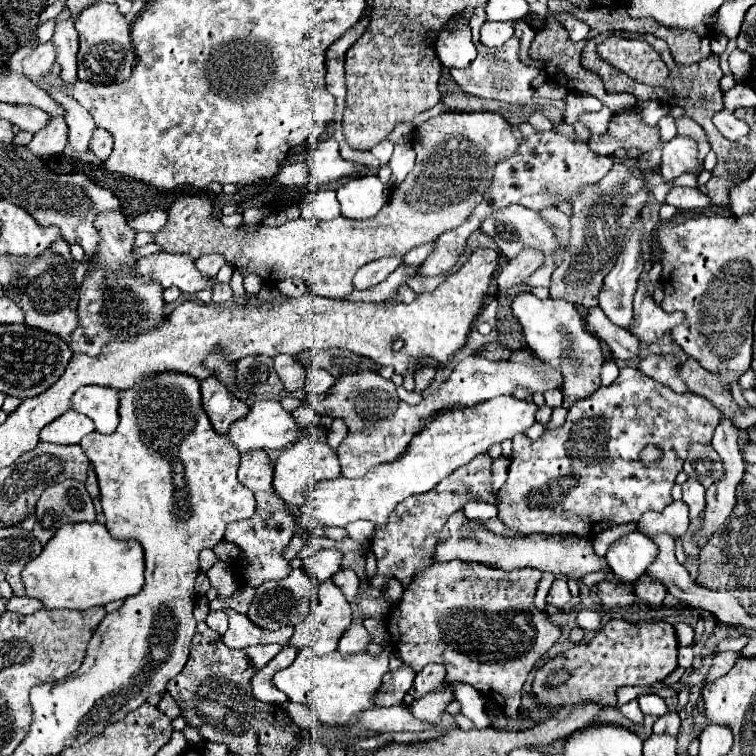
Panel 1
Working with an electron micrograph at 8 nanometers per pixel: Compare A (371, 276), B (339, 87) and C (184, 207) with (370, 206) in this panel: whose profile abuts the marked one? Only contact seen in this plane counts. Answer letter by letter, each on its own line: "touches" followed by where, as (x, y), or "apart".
A: apart
B: apart
C: touches (374, 215)

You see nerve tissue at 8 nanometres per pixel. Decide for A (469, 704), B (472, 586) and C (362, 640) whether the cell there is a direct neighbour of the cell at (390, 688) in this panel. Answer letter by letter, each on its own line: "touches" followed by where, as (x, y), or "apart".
A: apart
B: touches (410, 667)
C: apart

